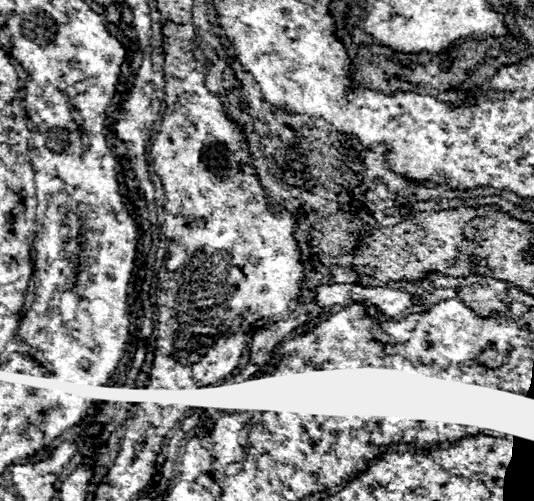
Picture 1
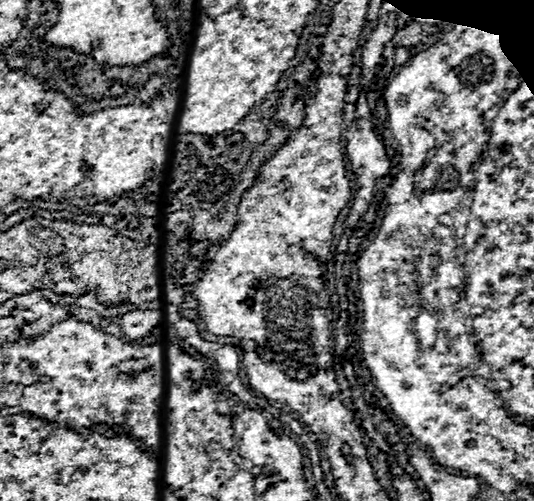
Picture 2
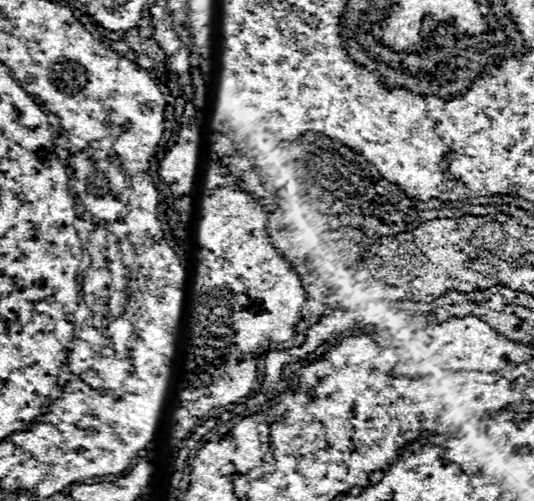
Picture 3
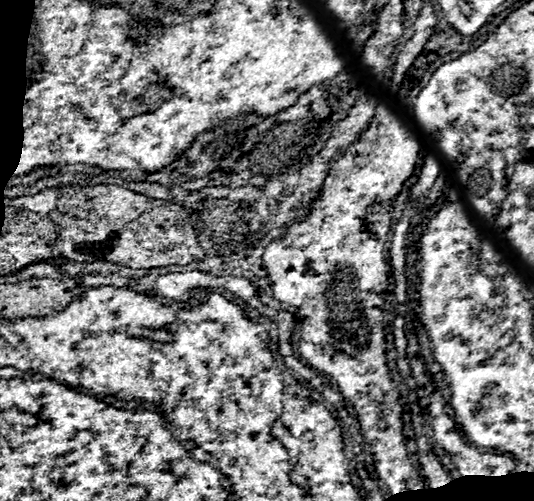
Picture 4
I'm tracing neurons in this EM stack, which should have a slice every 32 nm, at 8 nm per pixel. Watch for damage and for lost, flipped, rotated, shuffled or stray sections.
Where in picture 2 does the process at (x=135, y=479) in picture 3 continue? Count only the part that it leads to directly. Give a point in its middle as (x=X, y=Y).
(x=451, y=497)

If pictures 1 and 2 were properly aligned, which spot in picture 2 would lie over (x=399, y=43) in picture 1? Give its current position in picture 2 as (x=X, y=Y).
(x=138, y=61)

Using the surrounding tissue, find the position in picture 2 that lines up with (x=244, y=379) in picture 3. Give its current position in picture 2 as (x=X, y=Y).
(x=257, y=373)

